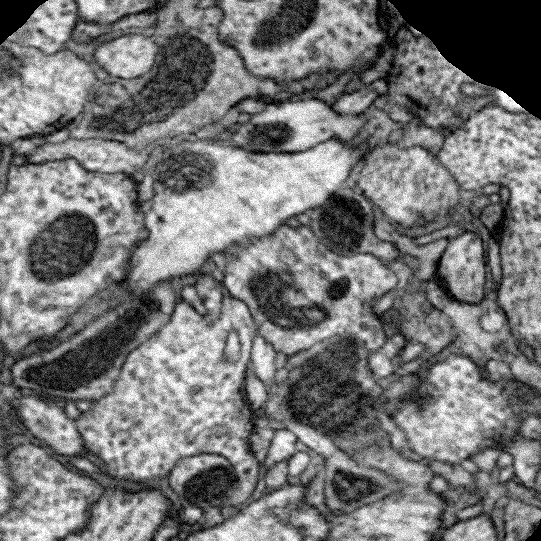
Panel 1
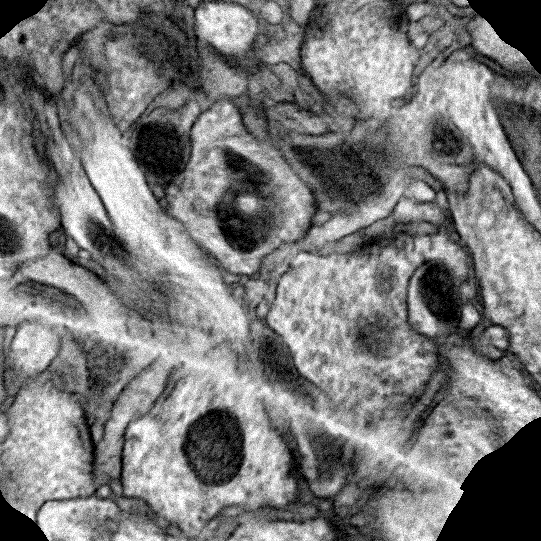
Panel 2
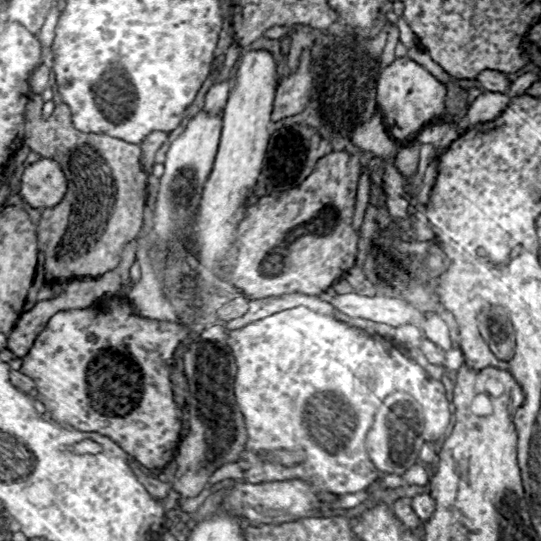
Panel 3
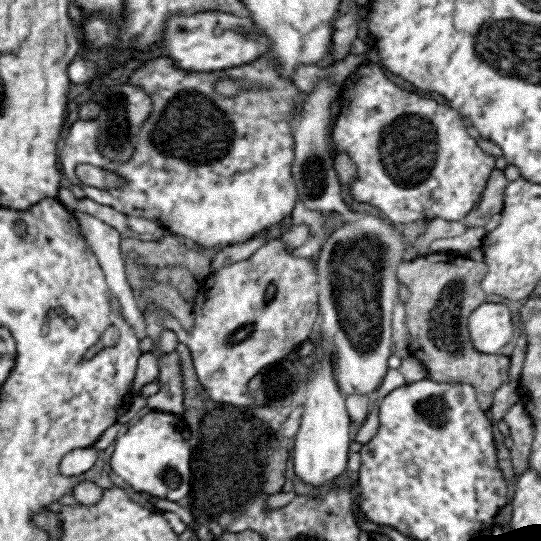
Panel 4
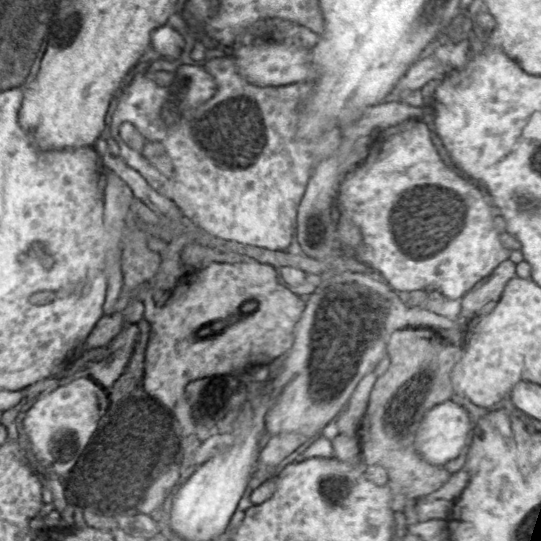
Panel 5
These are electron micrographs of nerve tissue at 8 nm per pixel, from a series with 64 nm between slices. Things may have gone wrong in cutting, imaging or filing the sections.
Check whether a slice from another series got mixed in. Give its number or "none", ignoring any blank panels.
none

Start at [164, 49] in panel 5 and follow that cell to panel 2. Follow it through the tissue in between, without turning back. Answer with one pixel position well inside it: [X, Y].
[497, 335]

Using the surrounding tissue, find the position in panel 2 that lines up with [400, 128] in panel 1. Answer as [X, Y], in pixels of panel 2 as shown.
[79, 68]

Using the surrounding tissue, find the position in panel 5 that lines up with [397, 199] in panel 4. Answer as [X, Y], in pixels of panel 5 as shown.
[400, 268]

